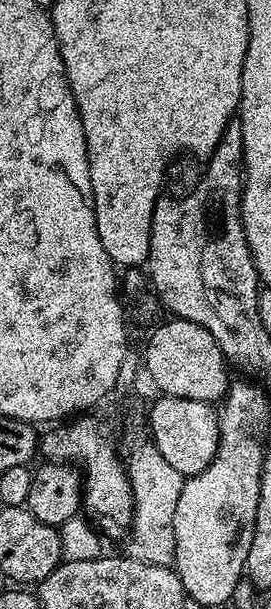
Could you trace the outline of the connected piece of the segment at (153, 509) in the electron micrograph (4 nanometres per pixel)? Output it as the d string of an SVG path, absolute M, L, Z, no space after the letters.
M144 410L131 412L125 421L125 447L129 450L127 470L133 490L133 525L123 543L123 546L125 546L124 554L128 558L143 561L147 565L173 567L173 558L175 557L175 505L179 505L179 493L183 493L186 476L181 475L179 469L167 465L163 453L159 453L159 449L153 444L147 430L147 415Z

